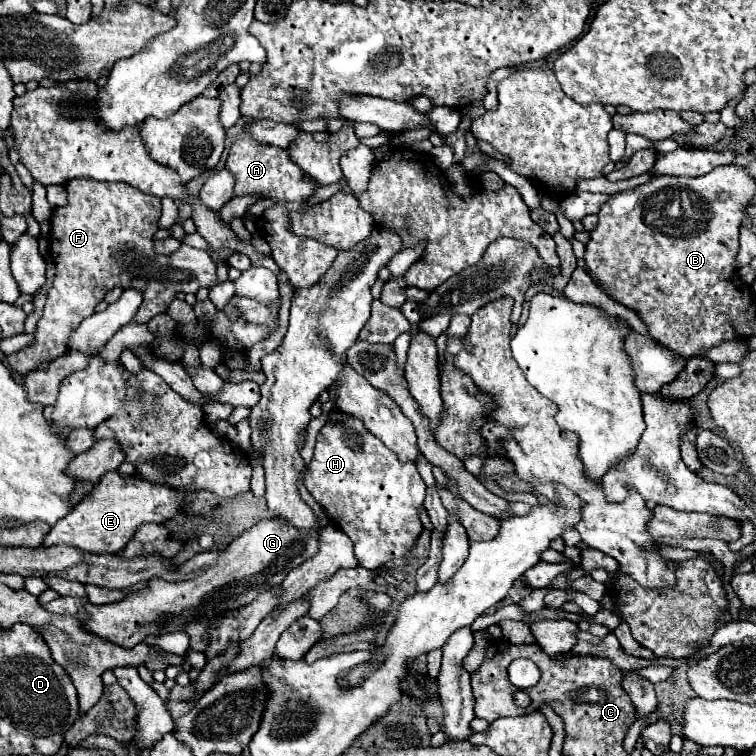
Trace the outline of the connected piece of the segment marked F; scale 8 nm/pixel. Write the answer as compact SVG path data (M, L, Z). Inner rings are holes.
M84 177L68 181L66 191L66 207L56 207L50 217L48 243L56 275L36 329L36 341L8 355L10 367L18 373L36 369L42 359L64 355L70 333L94 313L96 305L114 287L142 293L144 299L132 323L148 323L154 315L166 313L176 293L196 293L200 287L216 285L216 265L208 251L182 245L172 255L154 253L154 231L158 231L162 211L158 197L136 191L128 183L104 183Z

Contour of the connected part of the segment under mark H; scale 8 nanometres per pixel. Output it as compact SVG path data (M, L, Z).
M348 417L344 423L328 423L320 429L316 437L314 457L308 463L304 483L312 497L324 507L332 525L340 527L352 539L358 565L366 569L378 569L392 559L404 557L422 531L418 507L424 503L426 485L420 473L412 463L400 463L394 451L384 447L384 443L376 439L372 433L364 431L360 419Z

